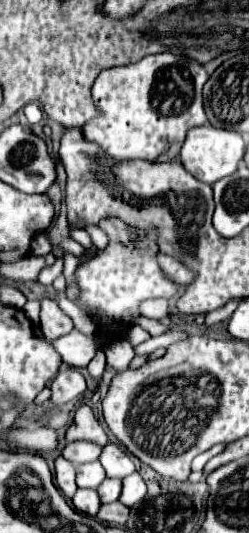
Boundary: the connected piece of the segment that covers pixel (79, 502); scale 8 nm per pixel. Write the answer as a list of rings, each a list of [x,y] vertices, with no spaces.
[[[77,489],[75,497],[71,499],[75,509],[89,515],[89,517],[95,517],[99,507],[101,507],[101,501],[99,501],[99,495],[95,489]]]

